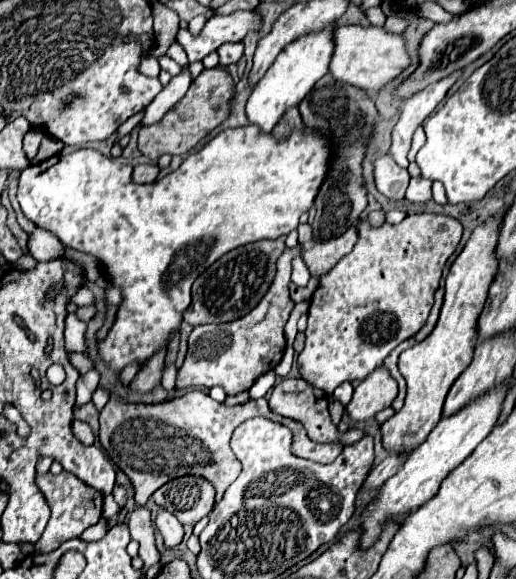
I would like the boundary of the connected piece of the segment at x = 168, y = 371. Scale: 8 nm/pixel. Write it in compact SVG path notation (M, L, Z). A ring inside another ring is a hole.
M166 363L166 369L164 369L164 375L162 375L162 387L166 391L174 391L176 389L176 373L178 369L174 365L168 365Z

